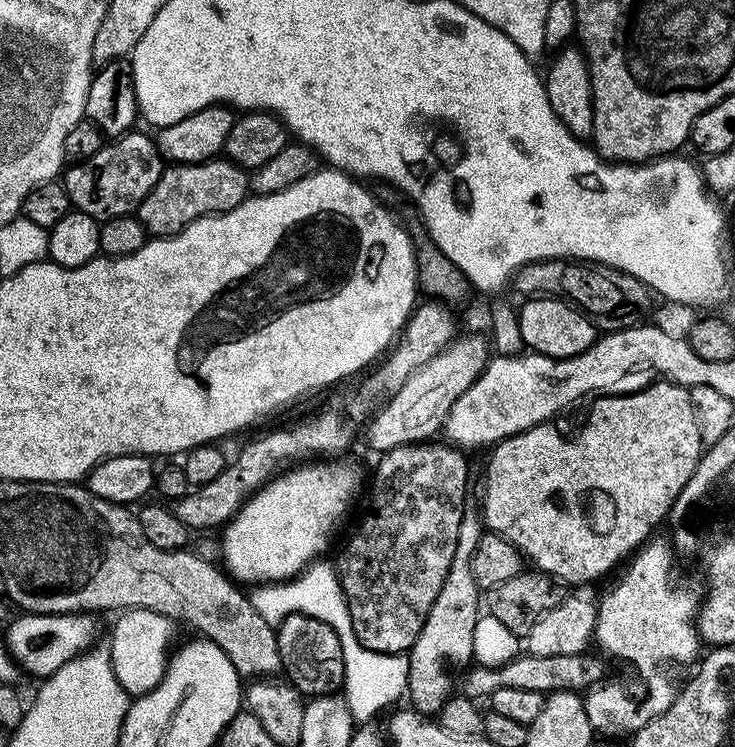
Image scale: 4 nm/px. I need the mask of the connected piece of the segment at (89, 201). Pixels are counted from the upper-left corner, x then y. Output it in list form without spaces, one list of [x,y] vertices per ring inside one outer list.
[[[139,130],[125,132],[105,143],[98,154],[77,164],[68,164],[62,172],[62,183],[66,194],[72,199],[73,209],[85,212],[98,222],[131,216],[136,207],[154,190],[158,178],[164,172],[165,161],[160,159],[155,139]]]

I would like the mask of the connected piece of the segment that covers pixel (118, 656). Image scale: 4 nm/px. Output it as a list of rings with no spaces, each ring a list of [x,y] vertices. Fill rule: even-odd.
[[[129,608],[119,613],[108,642],[111,654],[111,665],[114,666],[115,677],[119,684],[131,697],[137,697],[148,693],[160,684],[170,659],[170,647],[168,644],[173,640],[177,625],[171,617],[154,611],[152,608]]]

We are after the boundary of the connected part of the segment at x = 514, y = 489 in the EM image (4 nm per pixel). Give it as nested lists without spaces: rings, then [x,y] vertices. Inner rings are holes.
[[[656,383],[660,384],[652,384],[649,388],[642,389],[641,392],[630,393],[629,396],[604,394],[593,399],[591,401],[591,403],[593,402],[592,409],[588,412],[588,421],[585,422],[584,429],[577,434],[576,440],[567,440],[555,428],[555,423],[549,422],[536,424],[530,430],[519,432],[516,436],[508,436],[495,445],[487,453],[487,455],[489,454],[488,465],[484,468],[482,519],[485,529],[512,544],[535,571],[545,572],[565,586],[588,584],[591,580],[600,580],[619,560],[625,559],[624,561],[627,561],[653,535],[651,532],[671,513],[672,503],[676,501],[678,494],[686,486],[686,482],[690,482],[702,455],[702,445],[698,434],[698,422],[694,418],[691,391],[683,388],[680,384]]]

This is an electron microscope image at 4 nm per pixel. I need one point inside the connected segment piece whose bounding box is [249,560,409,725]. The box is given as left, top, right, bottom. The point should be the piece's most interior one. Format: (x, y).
(373, 680)

